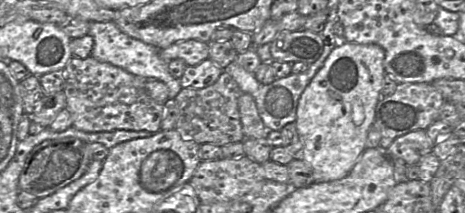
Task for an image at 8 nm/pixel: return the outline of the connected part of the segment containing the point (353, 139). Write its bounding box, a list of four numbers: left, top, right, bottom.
[295,42,385,183]

